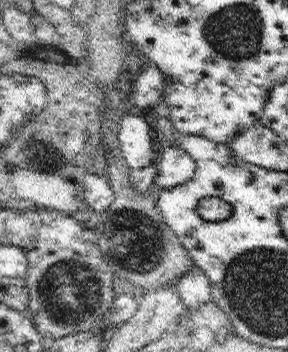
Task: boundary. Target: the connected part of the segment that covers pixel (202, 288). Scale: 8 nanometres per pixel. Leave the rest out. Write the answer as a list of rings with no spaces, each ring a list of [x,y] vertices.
[[[197,266],[177,281],[172,292],[179,295],[189,313],[212,301],[210,280]]]

